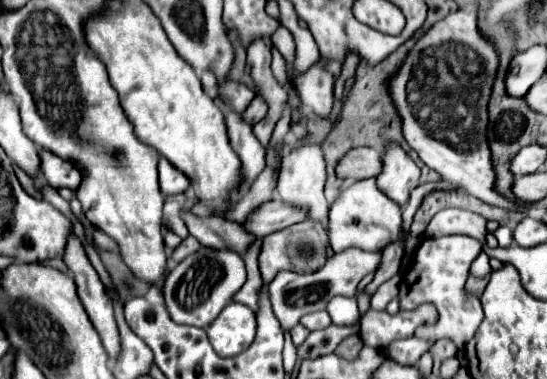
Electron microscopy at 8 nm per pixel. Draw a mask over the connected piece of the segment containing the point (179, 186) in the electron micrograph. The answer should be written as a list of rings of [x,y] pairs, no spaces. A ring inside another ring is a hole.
[[[160,158],[158,172],[160,172],[160,190],[164,194],[174,196],[174,194],[182,194],[188,190],[190,180],[176,166],[172,166],[166,158]]]

